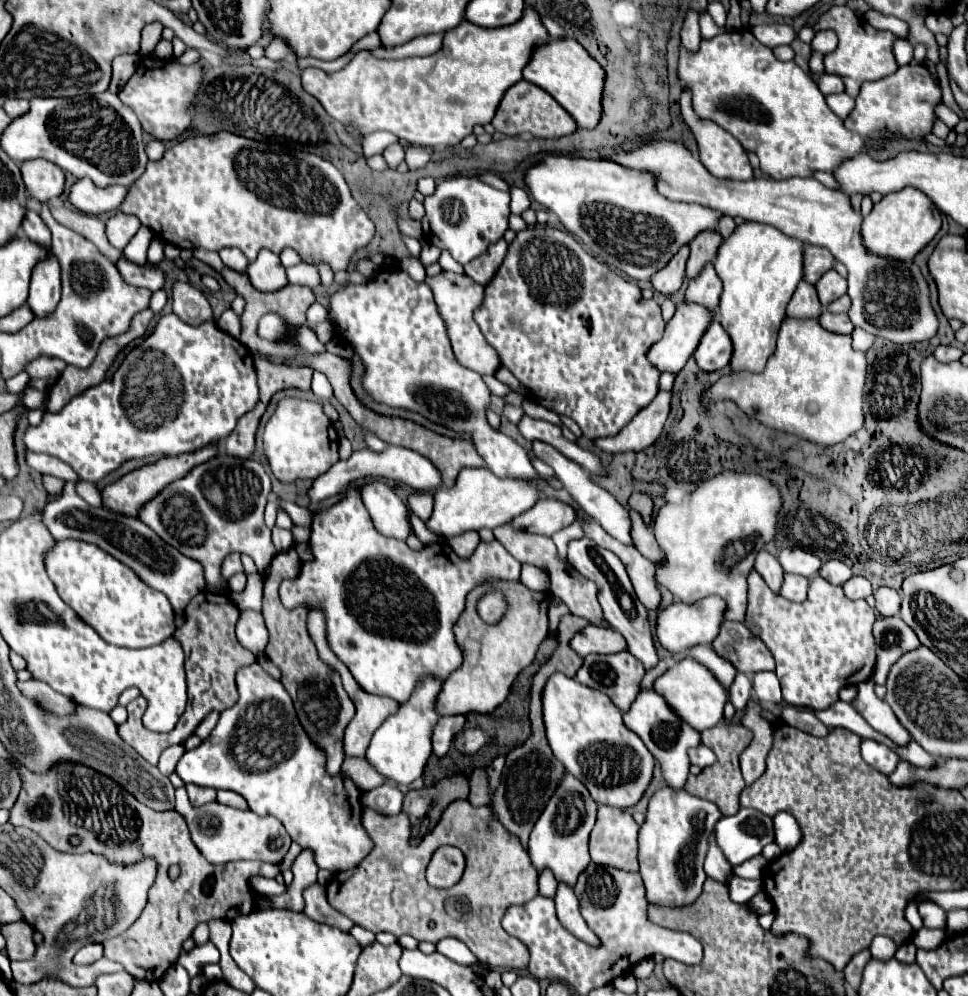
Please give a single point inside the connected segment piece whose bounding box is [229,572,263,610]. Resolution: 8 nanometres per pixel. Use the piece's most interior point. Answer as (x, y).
(250, 597)

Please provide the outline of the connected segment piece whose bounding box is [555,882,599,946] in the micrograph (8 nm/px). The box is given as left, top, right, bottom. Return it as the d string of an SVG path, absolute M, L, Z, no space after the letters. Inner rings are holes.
M559 882L557 886L557 894L555 894L555 904L557 904L557 918L559 922L577 938L597 946L599 938L587 928L585 920L579 914L579 900L573 892L571 886L565 886L565 882Z

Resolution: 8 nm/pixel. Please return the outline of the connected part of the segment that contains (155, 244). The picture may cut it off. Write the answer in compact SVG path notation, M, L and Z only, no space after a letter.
M155 238L151 242L151 246L149 246L149 252L147 252L147 264L149 266L157 266L163 258L165 258L165 254L163 254L163 240Z

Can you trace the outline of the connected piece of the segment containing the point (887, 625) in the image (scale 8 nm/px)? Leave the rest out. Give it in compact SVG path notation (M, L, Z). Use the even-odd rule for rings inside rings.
M877 618L873 624L873 638L877 648L877 662L873 670L875 684L885 684L889 668L907 652L921 646L915 632L899 618Z

